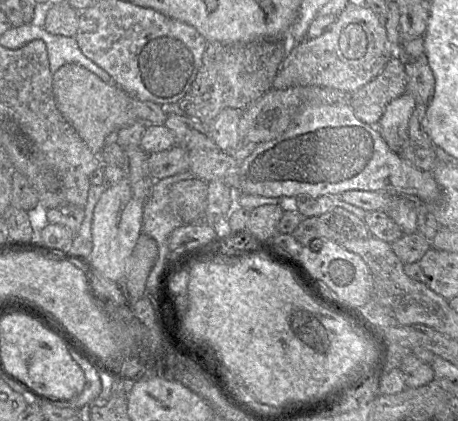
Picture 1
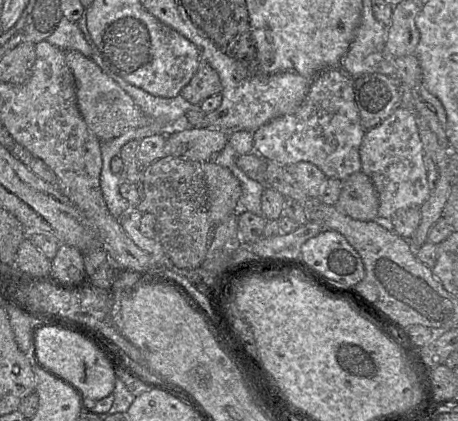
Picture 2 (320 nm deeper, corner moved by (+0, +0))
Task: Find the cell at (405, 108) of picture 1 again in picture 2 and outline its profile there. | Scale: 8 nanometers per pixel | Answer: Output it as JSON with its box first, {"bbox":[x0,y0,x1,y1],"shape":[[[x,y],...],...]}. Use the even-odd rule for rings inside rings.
{"bbox":[359,108,429,219],"shape":[[[397,108],[387,119],[385,119],[382,123],[380,123],[378,126],[376,126],[373,129],[370,129],[366,131],[361,146],[359,150],[360,154],[360,161],[361,161],[361,171],[366,174],[373,182],[378,199],[379,199],[379,208],[378,208],[378,216],[384,217],[386,219],[390,219],[394,213],[403,208],[408,207],[421,207],[422,204],[427,200],[429,196],[429,186],[427,181],[427,171],[424,163],[424,156],[423,156],[423,145],[420,139],[420,136],[418,134],[418,128],[417,128],[417,116],[414,112],[410,112],[407,109],[404,108]]]}

